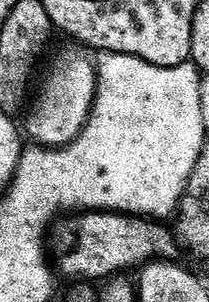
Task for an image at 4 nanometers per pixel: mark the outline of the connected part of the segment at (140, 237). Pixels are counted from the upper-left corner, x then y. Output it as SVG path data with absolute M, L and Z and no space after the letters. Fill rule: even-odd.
M79 211L54 222L49 233L49 245L55 248L60 274L63 272L67 277L97 283L101 277L110 279L120 271L131 271L127 269L134 265L142 267L156 259L178 258L180 246L176 234L163 225L166 224L151 219L132 219L121 213Z

